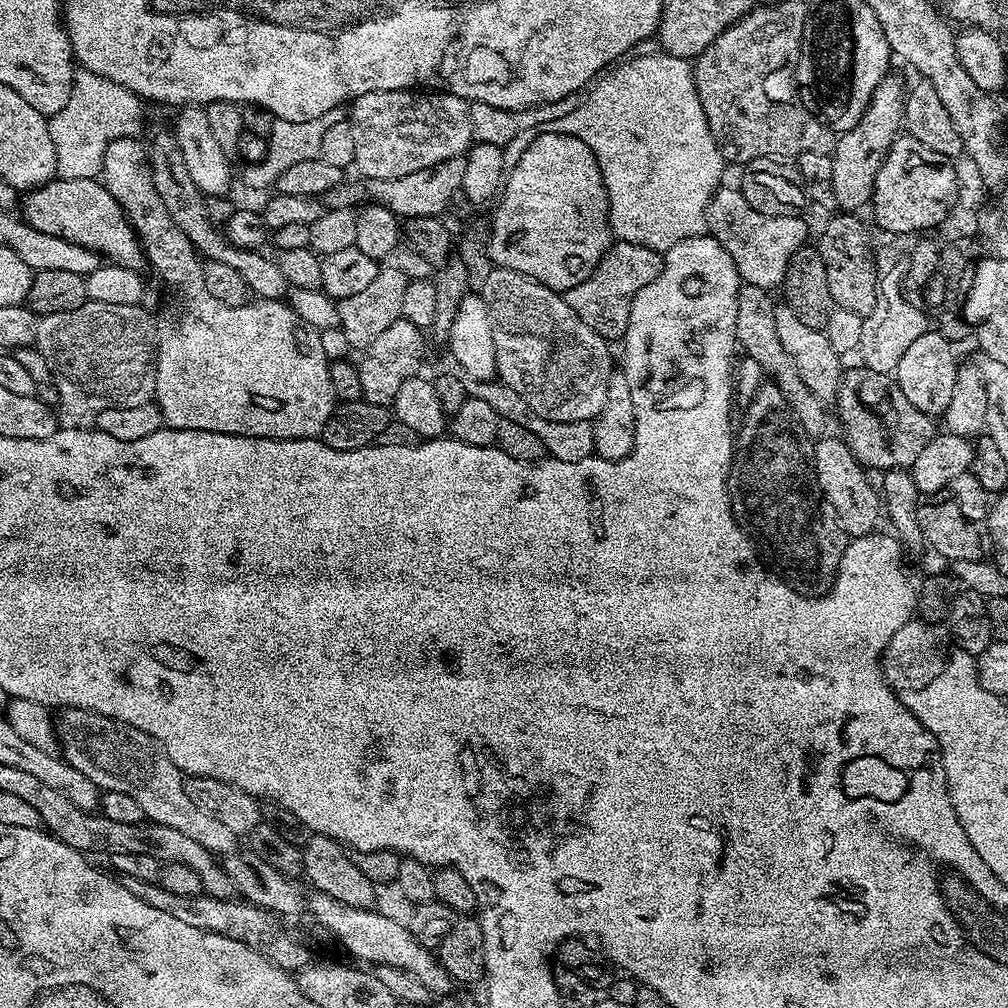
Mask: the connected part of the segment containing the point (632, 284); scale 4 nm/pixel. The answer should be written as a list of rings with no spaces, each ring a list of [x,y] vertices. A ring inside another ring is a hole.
[[[622,240],[613,243],[586,282],[570,286],[570,290],[562,295],[566,306],[570,306],[570,310],[574,310],[574,314],[578,314],[578,318],[582,318],[590,330],[598,333],[603,340],[619,341],[630,322],[630,306],[634,306],[638,290],[642,290],[642,286],[650,286],[662,269],[664,258],[659,251]]]

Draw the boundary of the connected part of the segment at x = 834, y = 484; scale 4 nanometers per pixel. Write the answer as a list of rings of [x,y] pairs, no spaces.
[[[824,436],[820,441],[817,439],[811,458],[818,486],[836,512],[845,533],[854,537],[877,531],[879,524],[876,523],[882,520],[882,497],[877,485],[868,481],[869,473],[850,450],[847,439],[840,437],[839,440],[836,436]]]

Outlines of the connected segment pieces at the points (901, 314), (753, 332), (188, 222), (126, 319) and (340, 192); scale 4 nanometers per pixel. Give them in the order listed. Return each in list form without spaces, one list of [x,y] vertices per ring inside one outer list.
[[[893,235],[889,244],[884,244],[875,249],[876,275],[878,287],[876,290],[876,305],[868,316],[864,317],[862,326],[862,338],[858,349],[863,367],[875,372],[895,373],[898,361],[906,349],[918,338],[922,338],[924,332],[929,331],[930,320],[917,305],[908,301],[904,294],[904,275],[908,269],[908,257],[912,254],[914,243],[911,235]]]
[[[741,283],[736,323],[736,339],[739,347],[742,352],[744,348],[744,356],[747,359],[754,359],[755,362],[760,363],[763,371],[774,378],[774,383],[780,388],[781,394],[788,399],[789,404],[793,406],[805,404],[808,408],[817,407],[818,401],[814,390],[810,390],[810,386],[802,382],[790,354],[786,354],[782,342],[778,342],[778,330],[774,330],[774,300],[768,296],[771,295],[765,289],[753,284]]]
[[[160,128],[152,137],[147,137],[146,147],[148,150],[148,161],[152,164],[152,177],[154,186],[166,205],[170,218],[178,225],[178,230],[190,238],[197,253],[207,260],[223,262],[242,274],[249,291],[259,299],[281,300],[287,297],[290,286],[282,274],[280,266],[275,266],[263,259],[255,249],[236,247],[227,240],[225,233],[217,225],[206,218],[205,195],[194,186],[190,173],[186,170],[186,162],[182,162],[182,150],[178,150],[175,131]]]
[[[88,300],[76,310],[46,314],[38,322],[34,347],[50,362],[60,395],[59,411],[77,425],[95,422],[102,410],[142,406],[155,397],[156,321],[140,304],[106,306]]]
[[[455,156],[454,158],[446,158],[446,162],[438,162],[426,170],[414,170],[414,174],[404,174],[402,178],[365,179],[363,181],[364,188],[360,184],[345,182],[334,186],[334,190],[326,190],[322,199],[325,209],[355,209],[368,201],[385,207],[386,210],[392,211],[399,218],[440,216],[449,211],[450,205],[461,195],[465,171],[465,157]]]

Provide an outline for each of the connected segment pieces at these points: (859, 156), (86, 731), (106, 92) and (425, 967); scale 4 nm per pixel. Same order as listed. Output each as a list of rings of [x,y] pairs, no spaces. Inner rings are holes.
[[[889,74],[878,82],[862,118],[849,132],[839,133],[836,141],[836,150],[832,153],[832,165],[834,166],[834,198],[836,199],[835,207],[843,210],[845,213],[852,214],[869,203],[872,199],[874,182],[878,178],[878,170],[890,150],[890,146],[895,142],[896,137],[901,135],[904,128],[904,97],[906,95],[906,84],[903,84],[895,74]]]
[[[66,708],[59,716],[54,727],[63,759],[74,766],[74,770],[82,770],[82,774],[86,774],[86,778],[90,778],[90,782],[94,782],[97,788],[130,794],[130,798],[138,802],[151,823],[170,826],[173,830],[197,840],[214,854],[237,851],[238,837],[234,830],[218,822],[218,818],[206,814],[206,810],[201,810],[189,798],[184,785],[184,773],[178,770],[178,766],[174,766],[174,762],[170,762],[155,738],[147,736],[134,726],[90,710]]]
[[[77,71],[72,77],[70,99],[58,114],[54,114],[48,121],[50,138],[54,141],[54,158],[56,159],[56,174],[62,179],[90,179],[101,175],[104,167],[106,148],[112,142],[123,136],[139,137],[140,123],[144,116],[140,113],[142,101],[126,86],[118,86],[118,82],[110,82],[110,78],[102,78],[93,72]]]
[[[313,891],[306,900],[306,908],[316,915],[316,920],[322,927],[336,935],[336,940],[353,956],[353,961],[365,960],[365,965],[398,966],[398,970],[407,970],[422,982],[422,986],[429,988],[433,994],[448,994],[453,991],[454,981],[438,959],[433,949],[422,946],[414,934],[410,934],[407,923],[403,919],[395,920],[392,916],[383,916],[372,908],[355,908],[346,906],[326,894]]]

